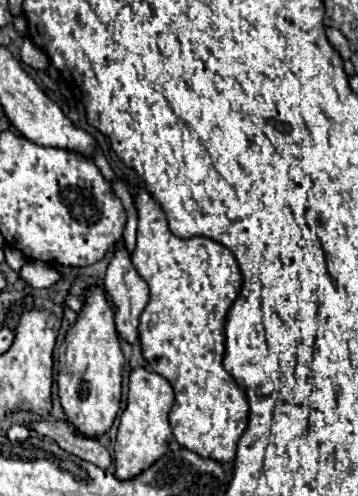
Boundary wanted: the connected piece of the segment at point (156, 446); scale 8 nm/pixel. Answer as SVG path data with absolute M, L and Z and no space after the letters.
M136 368L130 374L128 384L128 406L120 416L118 436L114 442L114 464L116 464L116 478L118 480L132 480L146 468L150 468L160 456L168 450L168 438L172 436L168 424L168 412L174 404L174 392L166 378L160 374Z

